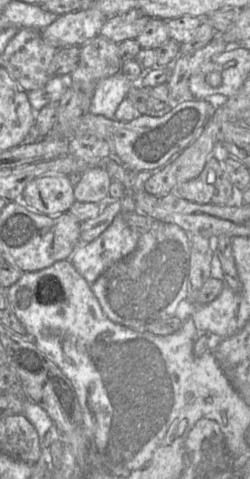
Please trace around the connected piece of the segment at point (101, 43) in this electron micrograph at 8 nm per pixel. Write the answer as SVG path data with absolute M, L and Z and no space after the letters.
M98 35L80 45L79 64L70 75L72 88L79 95L83 114L89 113L97 83L120 73L122 64L118 44L107 37Z

